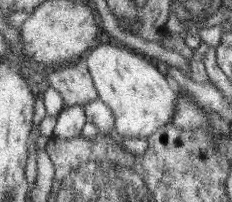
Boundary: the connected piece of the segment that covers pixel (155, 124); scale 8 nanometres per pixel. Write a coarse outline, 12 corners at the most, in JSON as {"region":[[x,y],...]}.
{"region":[[124,45],[86,64],[122,137],[173,120],[177,91]]}

